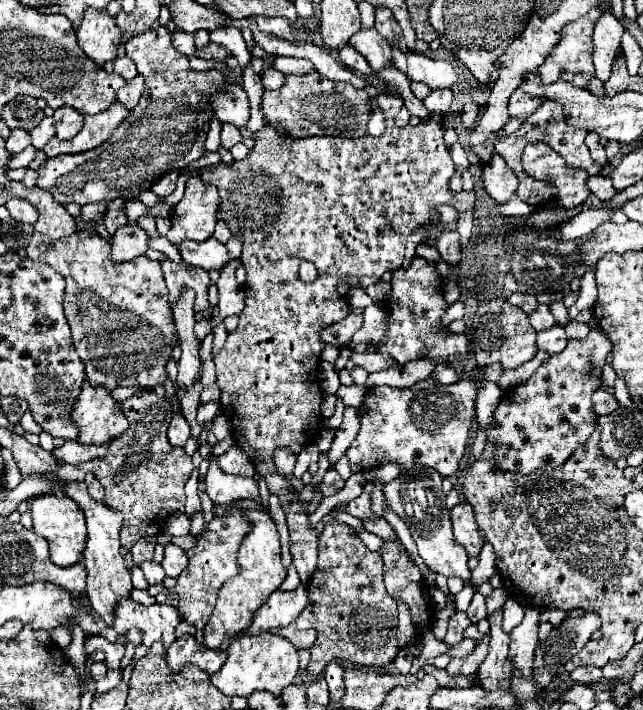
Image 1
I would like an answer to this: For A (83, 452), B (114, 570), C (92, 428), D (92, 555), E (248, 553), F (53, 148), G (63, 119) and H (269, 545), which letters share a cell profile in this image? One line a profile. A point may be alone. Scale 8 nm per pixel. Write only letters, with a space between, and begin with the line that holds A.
A
B D
C
E H
F
G

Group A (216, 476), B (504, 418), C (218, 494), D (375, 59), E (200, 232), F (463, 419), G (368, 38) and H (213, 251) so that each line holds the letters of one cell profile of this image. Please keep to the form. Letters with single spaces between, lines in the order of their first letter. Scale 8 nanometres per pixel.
A C
B
D G
E
F
H

